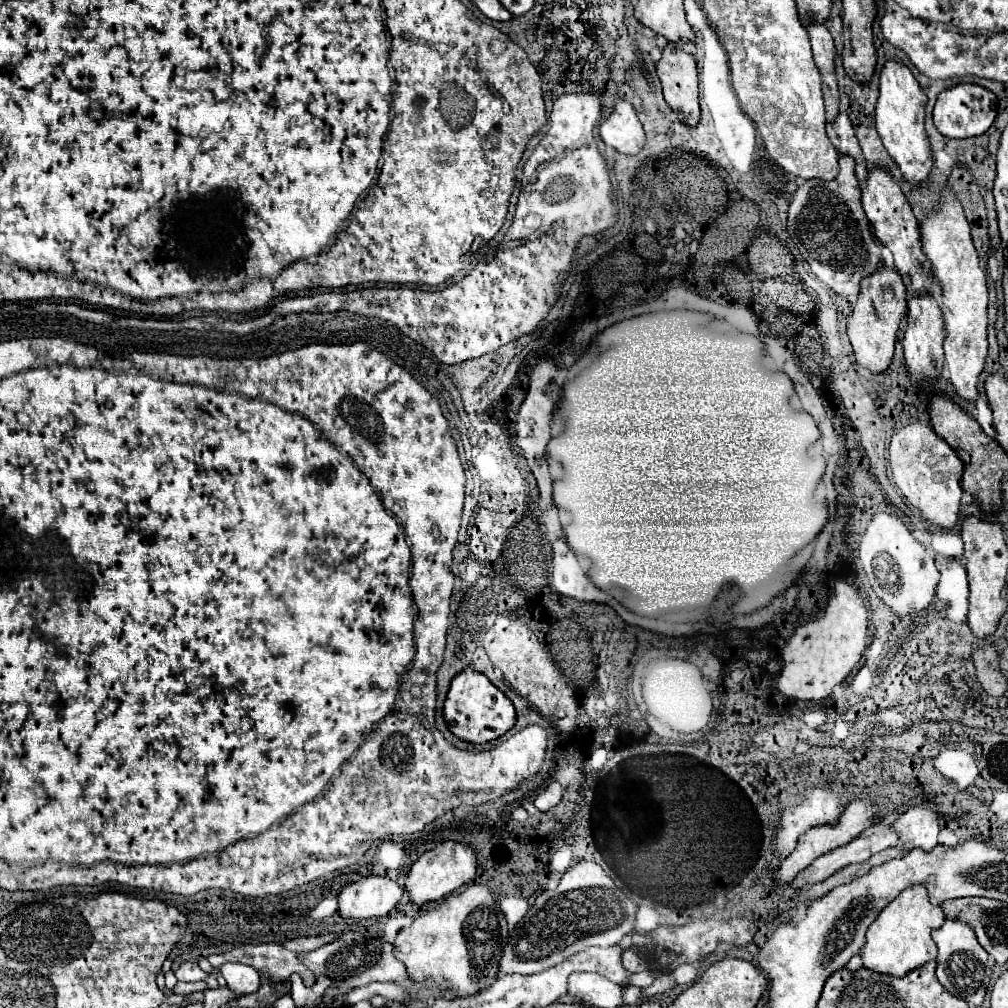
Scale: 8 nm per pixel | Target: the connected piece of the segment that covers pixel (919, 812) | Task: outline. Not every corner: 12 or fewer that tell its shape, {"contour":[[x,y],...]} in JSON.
{"contour":[[932,805],[910,807],[894,821],[898,847],[932,851],[940,813]]}

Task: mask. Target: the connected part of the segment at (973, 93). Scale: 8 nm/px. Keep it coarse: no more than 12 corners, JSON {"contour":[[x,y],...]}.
{"contour":[[960,83],[938,95],[934,125],[950,139],[994,123],[992,91]]}

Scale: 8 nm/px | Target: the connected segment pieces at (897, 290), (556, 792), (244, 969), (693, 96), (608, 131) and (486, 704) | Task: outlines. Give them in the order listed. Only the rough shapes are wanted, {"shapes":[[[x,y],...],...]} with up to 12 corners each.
{"shapes":[[[894,267],[862,279],[848,319],[860,367],[888,369],[906,289]],[[552,781],[536,795],[534,805],[550,811],[562,799],[560,783]],[[224,963],[222,977],[236,995],[258,991],[254,967]],[[668,43],[656,63],[664,99],[678,119],[696,125],[696,61]],[[614,101],[600,137],[620,153],[638,153],[644,129],[634,107]],[[466,667],[450,683],[444,719],[486,743],[514,727],[512,701]]]}

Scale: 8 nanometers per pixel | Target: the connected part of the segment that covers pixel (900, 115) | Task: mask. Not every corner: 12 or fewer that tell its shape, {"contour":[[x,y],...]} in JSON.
{"contour":[[894,59],[880,71],[876,129],[912,185],[932,151],[926,95]]}

